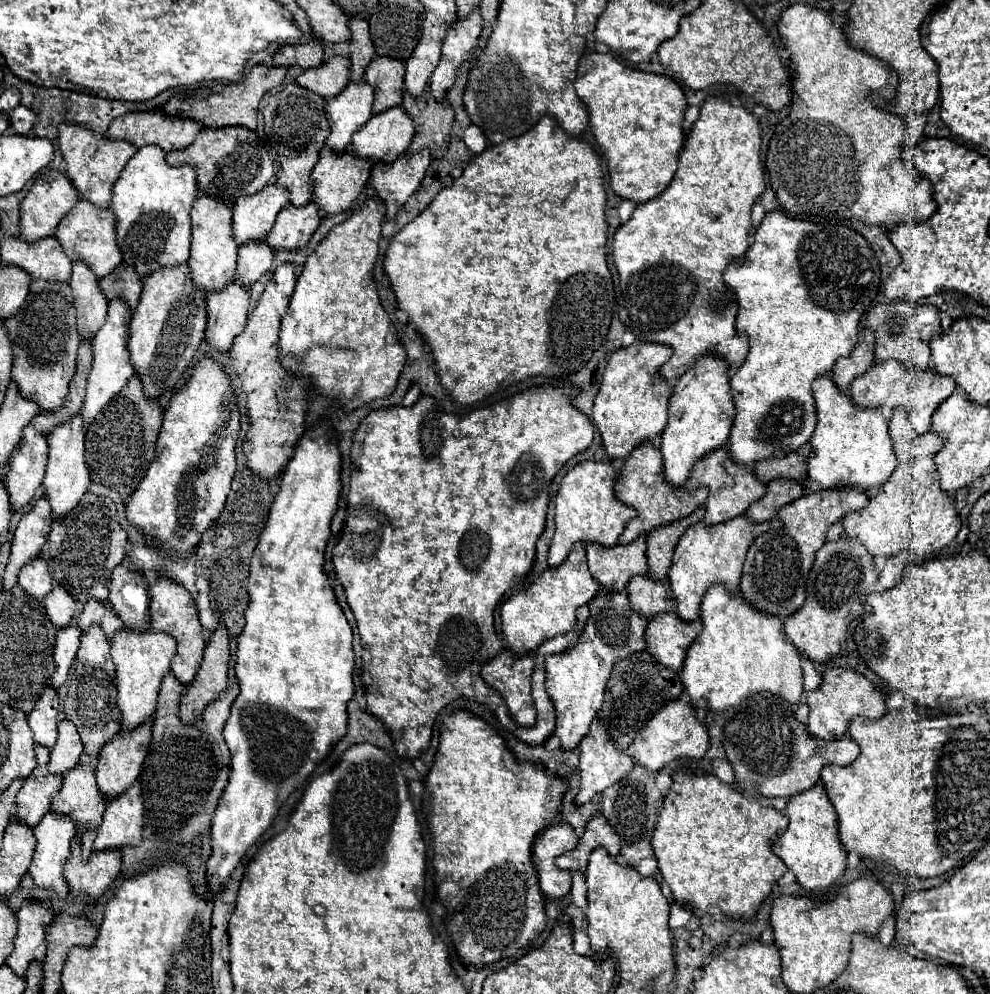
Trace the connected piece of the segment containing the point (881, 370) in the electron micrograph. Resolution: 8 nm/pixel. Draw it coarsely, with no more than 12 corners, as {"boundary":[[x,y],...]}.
{"boundary":[[898,360],[850,386],[858,408],[902,406],[918,434],[954,392],[952,378]]}

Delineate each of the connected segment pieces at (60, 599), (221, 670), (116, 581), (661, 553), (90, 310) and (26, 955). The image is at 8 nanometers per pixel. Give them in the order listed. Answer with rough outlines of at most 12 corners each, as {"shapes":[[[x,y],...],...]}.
{"shapes":[[[56,586],[44,608],[56,628],[74,624],[76,602]],[[226,628],[210,636],[196,680],[182,694],[182,724],[226,688]],[[120,564],[110,606],[128,630],[148,630],[148,580]],[[698,508],[688,518],[646,534],[648,576],[666,580],[680,536],[702,520]],[[82,262],[72,264],[78,334],[92,342],[108,300]],[[24,900],[6,966],[20,978],[46,958],[52,908]]]}

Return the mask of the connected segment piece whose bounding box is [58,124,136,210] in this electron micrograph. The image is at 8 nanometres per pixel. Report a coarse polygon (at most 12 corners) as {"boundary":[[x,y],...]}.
{"boundary":[[62,124],[58,146],[78,198],[108,208],[136,148]]}

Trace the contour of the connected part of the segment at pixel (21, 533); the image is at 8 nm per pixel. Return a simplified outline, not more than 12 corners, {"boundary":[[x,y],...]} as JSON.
{"boundary":[[50,504],[18,522],[2,590],[18,584],[20,568],[40,554],[50,534]]}

